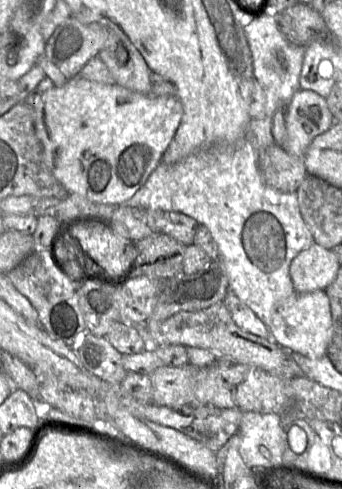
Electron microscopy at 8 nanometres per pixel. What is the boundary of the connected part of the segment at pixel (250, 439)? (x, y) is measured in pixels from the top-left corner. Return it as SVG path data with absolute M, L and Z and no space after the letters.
M244 412L238 434L241 439L239 453L249 468L254 470L284 462L284 426L280 415L275 413Z

